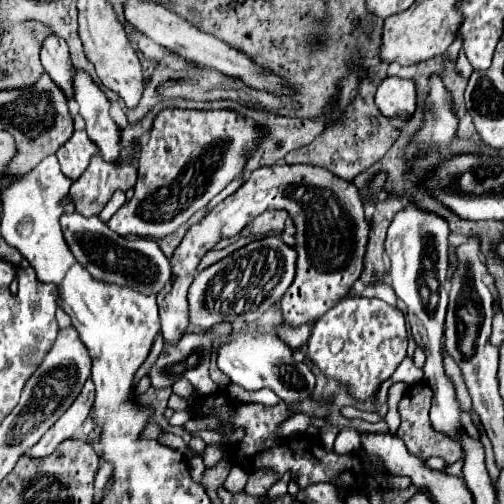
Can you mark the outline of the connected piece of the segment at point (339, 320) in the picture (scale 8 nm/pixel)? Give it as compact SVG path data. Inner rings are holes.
M349 296L331 308L311 330L307 342L307 356L321 368L321 372L329 378L335 378L347 394L365 402L379 386L391 378L401 360L407 354L407 326L405 316L399 308L393 308L377 298Z

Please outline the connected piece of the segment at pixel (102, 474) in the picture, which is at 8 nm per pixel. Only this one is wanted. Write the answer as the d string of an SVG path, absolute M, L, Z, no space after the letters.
M105 462L98 470L95 476L94 482L94 498L101 498L103 495L103 490L112 476L113 468L111 464Z

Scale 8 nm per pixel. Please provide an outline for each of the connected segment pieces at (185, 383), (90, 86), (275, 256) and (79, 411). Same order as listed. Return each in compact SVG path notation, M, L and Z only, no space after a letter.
M181 378L173 384L172 391L187 400L195 392L195 389L187 379Z
M73 70L73 98L85 118L89 138L99 146L105 160L119 158L119 126L109 116L109 100L85 70Z
M279 236L253 240L209 268L197 272L189 288L189 318L195 326L213 326L217 322L255 322L271 306L277 306L295 278L297 252Z
M87 380L85 386L83 386L83 390L81 390L81 394L71 404L71 408L49 428L49 432L33 446L33 450L29 454L35 456L35 458L49 456L59 442L63 442L65 438L71 438L73 432L89 416L89 410L93 406L93 400L95 400L95 386L93 386L93 380Z

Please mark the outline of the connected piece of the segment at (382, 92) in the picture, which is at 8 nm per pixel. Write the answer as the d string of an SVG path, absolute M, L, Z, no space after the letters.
M387 76L375 94L377 108L387 118L407 120L415 112L415 84L399 76Z

